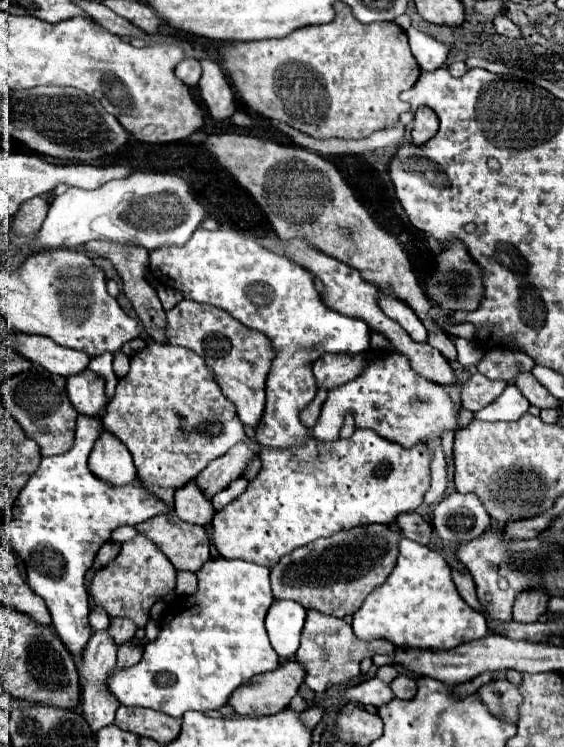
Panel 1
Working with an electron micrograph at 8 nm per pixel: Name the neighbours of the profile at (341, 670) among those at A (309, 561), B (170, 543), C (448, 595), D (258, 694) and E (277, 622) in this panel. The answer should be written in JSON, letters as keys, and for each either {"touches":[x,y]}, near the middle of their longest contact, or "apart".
{"A":{"touches":[326,613]},"B":"apart","C":{"touches":[371,639]},"D":{"touches":[303,668]},"E":{"touches":[300,634]}}

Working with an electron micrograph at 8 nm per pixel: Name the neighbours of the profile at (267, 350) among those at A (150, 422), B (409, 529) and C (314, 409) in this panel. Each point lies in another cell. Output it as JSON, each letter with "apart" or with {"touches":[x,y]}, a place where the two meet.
{"A":{"touches":[214,379]},"B":"apart","C":"apart"}

